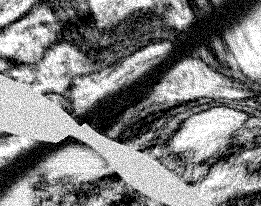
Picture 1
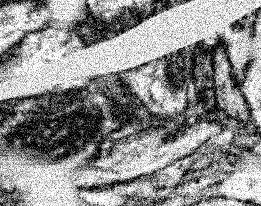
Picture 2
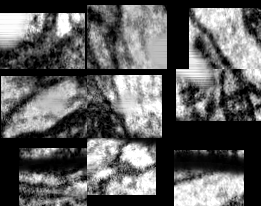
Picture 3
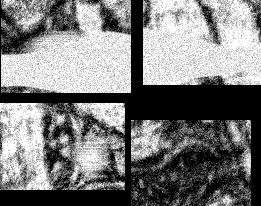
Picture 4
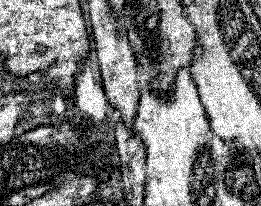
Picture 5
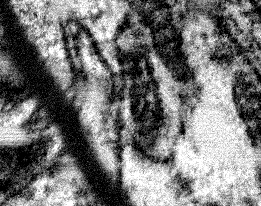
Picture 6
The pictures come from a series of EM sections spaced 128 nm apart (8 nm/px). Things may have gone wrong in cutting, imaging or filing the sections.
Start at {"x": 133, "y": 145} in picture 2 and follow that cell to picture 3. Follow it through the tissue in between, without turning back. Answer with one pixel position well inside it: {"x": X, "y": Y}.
{"x": 100, "y": 150}

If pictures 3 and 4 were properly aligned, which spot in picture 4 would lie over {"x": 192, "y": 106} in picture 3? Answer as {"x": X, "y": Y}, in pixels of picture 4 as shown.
{"x": 46, "y": 110}

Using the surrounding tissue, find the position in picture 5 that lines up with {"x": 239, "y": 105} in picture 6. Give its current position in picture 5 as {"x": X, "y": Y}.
{"x": 253, "y": 95}

